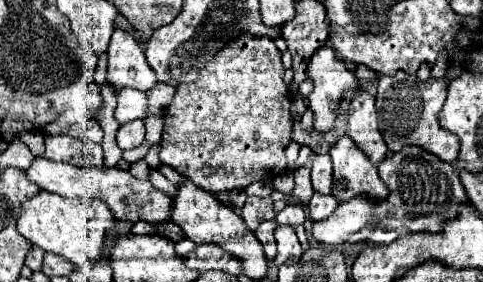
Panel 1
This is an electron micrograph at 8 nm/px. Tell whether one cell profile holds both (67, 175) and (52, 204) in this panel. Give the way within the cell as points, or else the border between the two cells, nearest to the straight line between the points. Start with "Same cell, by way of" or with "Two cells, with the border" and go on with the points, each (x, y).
Two cells, with the border (42, 190), (56, 193), (61, 195), (61, 197), (103, 200), (109, 206), (114, 219)

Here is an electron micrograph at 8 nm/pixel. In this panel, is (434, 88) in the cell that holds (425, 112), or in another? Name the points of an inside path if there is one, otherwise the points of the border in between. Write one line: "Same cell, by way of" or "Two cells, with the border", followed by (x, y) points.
Same cell, by way of (435, 103)

